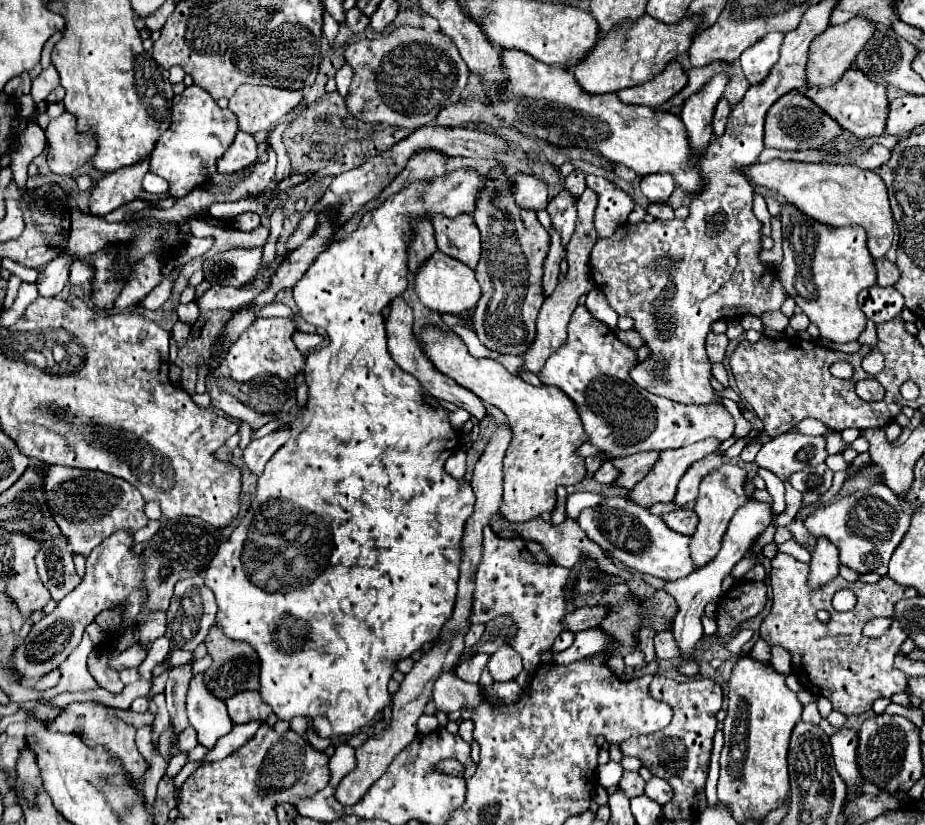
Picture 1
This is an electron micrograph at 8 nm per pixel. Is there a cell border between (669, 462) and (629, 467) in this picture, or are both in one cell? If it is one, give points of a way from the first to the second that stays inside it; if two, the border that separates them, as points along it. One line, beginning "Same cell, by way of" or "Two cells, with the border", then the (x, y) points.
Two cells, with the border (631, 489), (652, 470), (654, 464), (659, 460), (661, 451)

